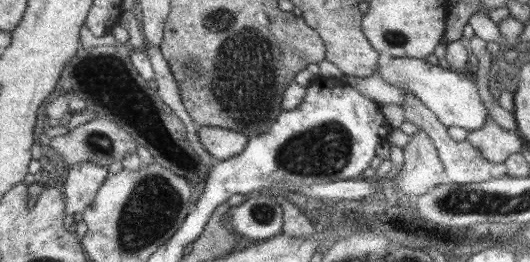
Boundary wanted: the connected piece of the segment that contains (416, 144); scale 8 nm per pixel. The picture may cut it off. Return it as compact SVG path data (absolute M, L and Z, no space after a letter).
M418 130L402 148L403 164L392 180L395 188L412 199L444 180L444 166L427 135Z

